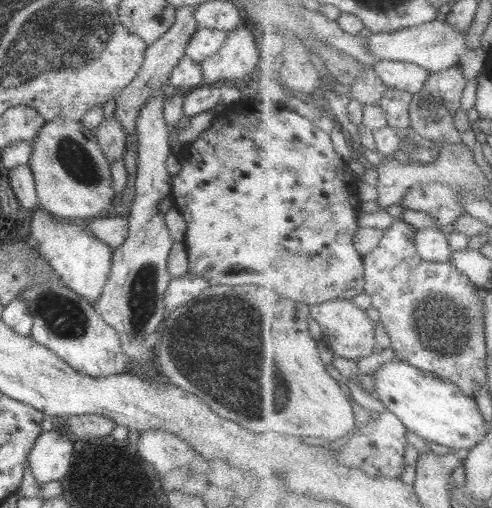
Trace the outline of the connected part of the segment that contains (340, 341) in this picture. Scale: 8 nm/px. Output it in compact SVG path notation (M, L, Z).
M332 299L326 303L311 306L313 317L324 327L324 344L331 346L335 355L344 356L353 360L374 355L379 346L377 336L377 322L370 319L366 308L359 306L354 300Z

